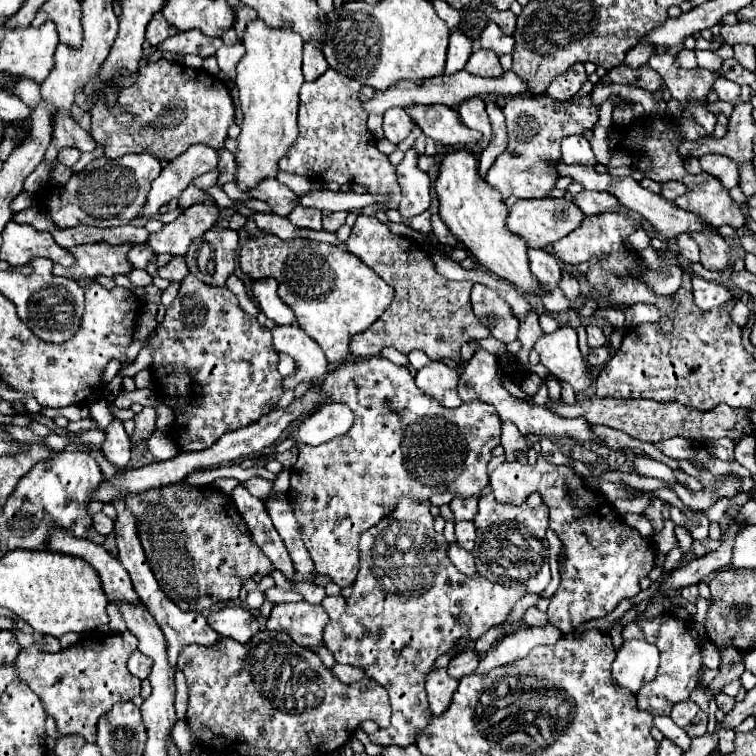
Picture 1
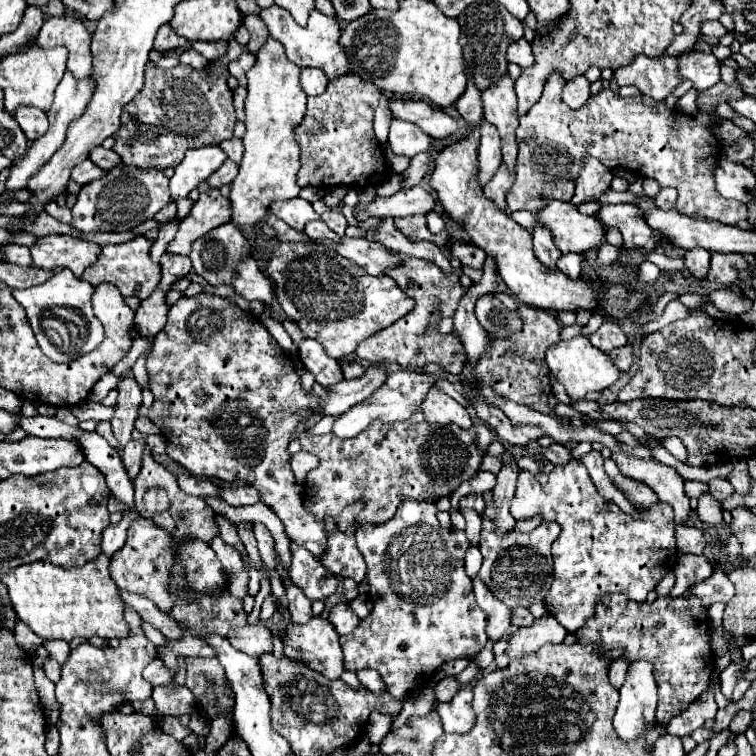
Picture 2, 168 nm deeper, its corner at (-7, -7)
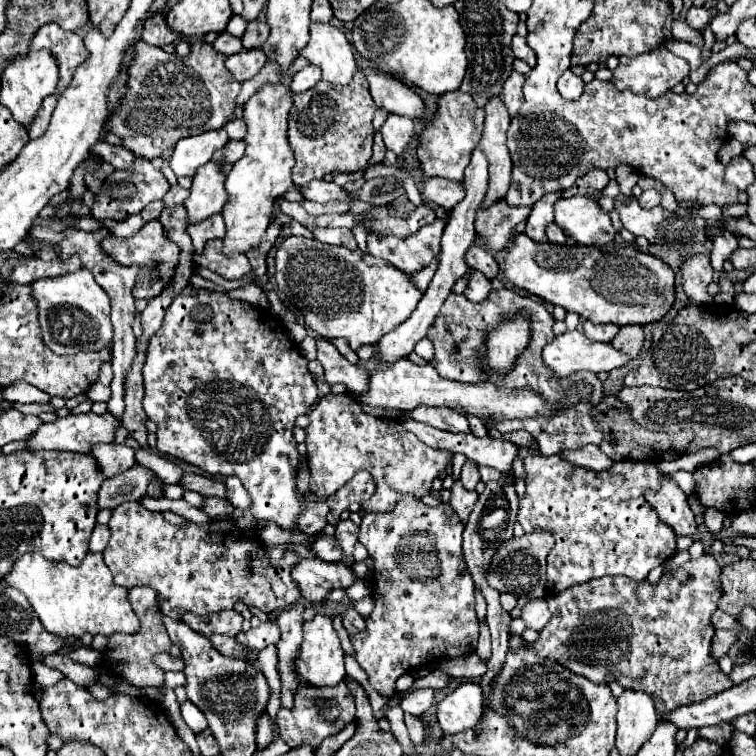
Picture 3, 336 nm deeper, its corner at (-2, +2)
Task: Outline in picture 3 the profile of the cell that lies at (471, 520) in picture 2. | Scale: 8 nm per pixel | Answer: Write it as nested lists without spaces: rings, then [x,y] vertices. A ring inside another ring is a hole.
[[[454,481],[450,493],[452,493],[452,495],[450,495],[450,505],[452,505],[454,511],[462,517],[462,521],[466,521],[466,517],[470,515],[474,503],[478,501],[478,493],[464,489],[460,481]]]

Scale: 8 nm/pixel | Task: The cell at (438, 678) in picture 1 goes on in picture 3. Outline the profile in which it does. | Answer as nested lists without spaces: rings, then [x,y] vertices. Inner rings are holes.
[[[462,683],[456,691],[438,703],[438,725],[444,733],[454,735],[474,729],[484,713],[482,689],[476,683]]]

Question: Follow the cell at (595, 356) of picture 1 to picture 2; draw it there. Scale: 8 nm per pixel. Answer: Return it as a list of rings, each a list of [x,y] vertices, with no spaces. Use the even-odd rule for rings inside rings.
[[[625,344],[623,348],[617,348],[617,350],[609,352],[609,358],[619,370],[629,370],[631,364],[633,364],[633,348],[629,344]]]

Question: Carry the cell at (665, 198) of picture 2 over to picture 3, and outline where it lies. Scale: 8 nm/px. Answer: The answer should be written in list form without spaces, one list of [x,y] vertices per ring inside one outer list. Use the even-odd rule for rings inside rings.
[[[648,189],[638,197],[638,205],[644,207],[644,209],[652,209],[658,203],[660,203],[660,193],[654,191],[654,189]]]

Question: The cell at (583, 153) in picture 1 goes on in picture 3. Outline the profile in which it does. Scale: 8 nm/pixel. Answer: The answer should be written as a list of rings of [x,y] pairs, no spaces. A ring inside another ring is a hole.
[[[592,169],[584,177],[580,177],[570,189],[566,189],[562,195],[564,197],[574,197],[574,195],[592,195],[596,191],[602,191],[608,185],[608,175],[602,169]]]

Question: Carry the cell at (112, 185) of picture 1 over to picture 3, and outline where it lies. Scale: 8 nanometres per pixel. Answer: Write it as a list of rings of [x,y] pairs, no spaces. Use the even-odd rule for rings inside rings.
[[[136,159],[130,171],[114,171],[102,185],[102,191],[96,195],[96,201],[92,205],[94,219],[114,219],[124,221],[134,213],[140,213],[148,203],[162,199],[170,189],[170,183],[162,175],[160,169],[152,167],[148,159]]]

